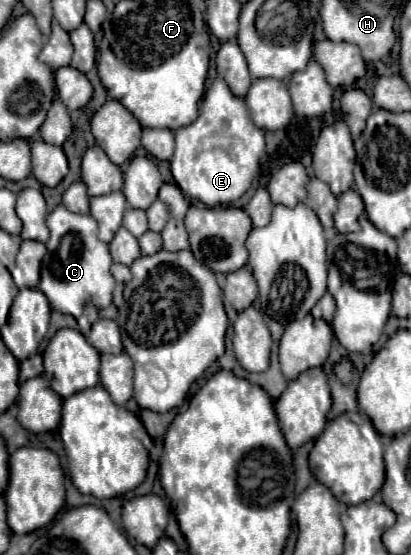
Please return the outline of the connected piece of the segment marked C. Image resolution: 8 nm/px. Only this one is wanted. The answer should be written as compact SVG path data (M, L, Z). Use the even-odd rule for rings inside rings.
M58 205L48 217L46 225L50 229L50 239L46 243L46 259L42 259L40 285L38 289L48 297L50 307L80 317L84 305L92 303L98 309L108 307L112 303L114 277L110 275L112 257L108 245L98 239L98 229L92 215L74 215L66 211L66 207Z

